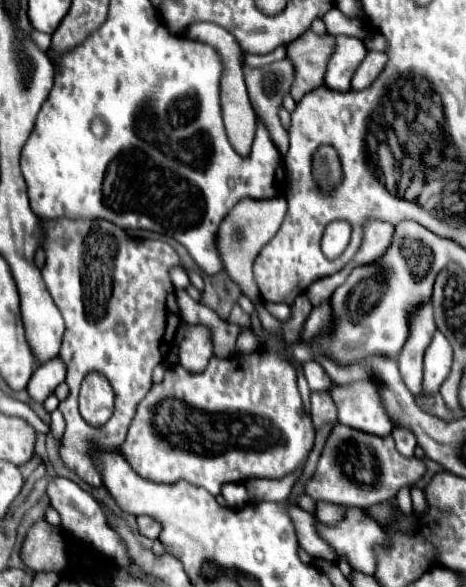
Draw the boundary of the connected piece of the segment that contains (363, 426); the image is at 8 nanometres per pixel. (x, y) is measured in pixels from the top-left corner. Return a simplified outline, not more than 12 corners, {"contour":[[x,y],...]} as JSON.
{"contour":[[376,383],[334,385],[342,425],[380,437],[394,423]]}

